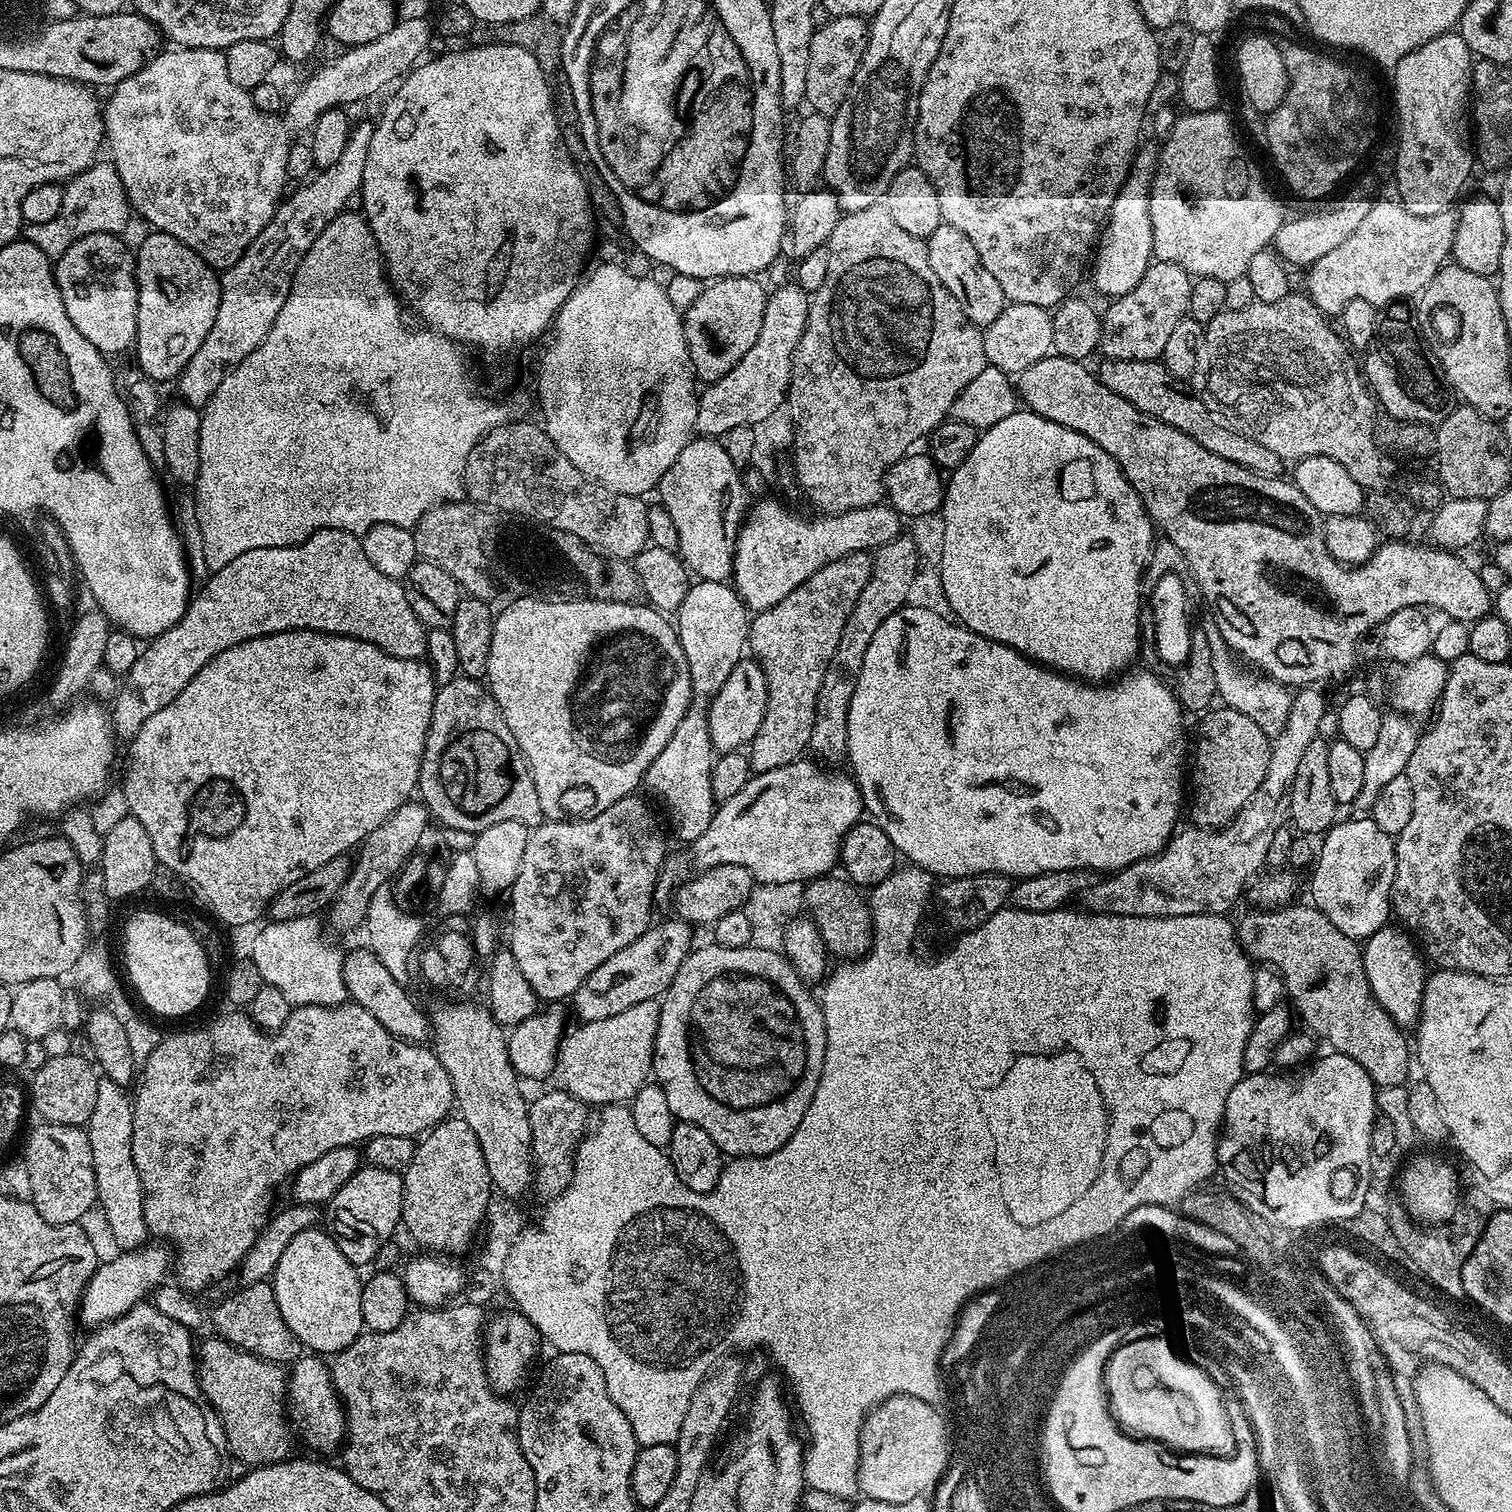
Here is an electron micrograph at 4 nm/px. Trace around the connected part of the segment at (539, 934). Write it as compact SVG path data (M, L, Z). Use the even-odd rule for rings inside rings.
M633 794L622 798L606 810L580 818L584 820L569 818L545 822L528 833L521 872L510 891L510 947L523 977L541 1001L567 1001L606 958L618 954L622 946L630 946L630 942L653 923L656 885L660 883L660 873L666 864L664 832L655 814L638 797Z

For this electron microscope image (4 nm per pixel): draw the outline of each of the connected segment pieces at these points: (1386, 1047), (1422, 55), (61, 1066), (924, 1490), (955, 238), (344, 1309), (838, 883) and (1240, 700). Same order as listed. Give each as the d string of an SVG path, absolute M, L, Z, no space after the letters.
M1285 903L1269 907L1269 912L1248 912L1235 925L1236 938L1244 953L1253 961L1276 969L1284 978L1284 991L1295 1015L1304 1019L1304 1024L1313 1037L1325 1040L1332 1052L1341 1052L1354 1058L1375 1082L1377 1089L1396 1088L1408 1076L1408 1067L1413 1067L1414 1056L1405 1029L1386 1014L1386 1010L1374 998L1364 969L1364 953L1357 941L1351 940L1326 914L1319 912L1311 903Z
M1453 30L1443 32L1438 38L1430 38L1430 42L1426 42L1422 46L1418 46L1414 50L1410 50L1410 54L1406 54L1406 58L1402 58L1391 69L1392 72L1392 92L1396 95L1396 116L1400 119L1400 138L1396 143L1396 159L1394 165L1394 173L1396 172L1396 192L1401 204L1406 206L1406 210L1410 210L1410 214L1418 214L1419 216L1433 216L1439 212L1449 211L1453 207L1452 203L1460 196L1460 191L1464 188L1464 183L1468 180L1468 175L1472 172L1472 164L1474 168L1474 140L1470 135L1470 97L1472 95L1472 69L1474 67L1474 57L1472 51L1466 46L1466 42L1460 37L1459 31Z
M52 1054L49 1055L46 1066L37 1068L31 1073L30 1104L31 1107L32 1104L36 1107L41 1121L49 1124L87 1125L97 1101L100 1080L93 1061L88 1060L83 1060L80 1056L56 1056L56 1054Z
M891 1396L883 1400L881 1404L876 1405L876 1407L864 1417L864 1425L860 1431L860 1463L856 1466L856 1482L859 1491L863 1493L867 1499L877 1500L878 1502L910 1502L911 1500L919 1500L927 1497L936 1491L936 1486L940 1480L943 1479L950 1463L948 1428L944 1425L945 1413L943 1411L940 1413L936 1407L937 1405L935 1403L923 1400L922 1398L914 1398L913 1396Z
M943 223L938 226L938 230L934 230L934 234L928 236L926 243L930 270L934 270L934 274L938 274L938 282L942 282L942 286L946 286L950 294L954 294L958 306L962 306L966 314L968 323L987 326L994 322L994 318L1002 314L1006 303L1002 286L998 286L998 281L990 274L990 270L982 266L982 258L978 258L978 250L974 250L970 238L966 238L962 230L954 230L954 226Z
M319 1227L302 1230L302 1234L290 1238L286 1250L282 1250L270 1283L278 1298L278 1310L282 1310L282 1318L286 1318L286 1326L298 1334L305 1349L316 1354L335 1354L350 1346L350 1342L365 1331L362 1276L356 1272L359 1272L357 1265L351 1264L331 1235Z
M840 874L819 876L803 885L803 907L820 932L825 949L841 961L858 960L872 949L872 909L865 889Z
M1206 610L1202 614L1198 620L1198 626L1206 634L1206 642L1209 643L1211 666L1214 671L1215 688L1219 701L1225 707L1244 712L1248 718L1253 719L1261 727L1262 732L1269 739L1275 739L1285 726L1286 718L1289 717L1293 695L1285 685L1279 684L1275 680L1269 680L1268 677L1258 674L1255 674L1255 677L1238 670L1235 655L1226 646L1222 630L1219 629L1212 612Z

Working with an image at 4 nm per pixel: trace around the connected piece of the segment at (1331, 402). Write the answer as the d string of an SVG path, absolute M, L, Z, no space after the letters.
M1307 294L1296 295L1278 298L1278 302L1257 302L1246 306L1246 310L1225 310L1207 324L1206 364L1212 367L1212 384L1216 389L1212 396L1203 397L1204 404L1229 428L1274 450L1285 462L1311 456L1334 458L1334 462L1350 470L1350 478L1358 485L1373 484L1386 470L1379 465L1381 451L1372 441L1369 419L1374 400L1369 387L1361 387L1357 380L1362 373L1357 357L1355 360L1351 356L1343 335L1328 325L1329 317L1314 306L1312 299Z

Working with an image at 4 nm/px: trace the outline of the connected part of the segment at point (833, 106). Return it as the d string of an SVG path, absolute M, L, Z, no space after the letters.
M834 16L828 23L817 27L810 42L810 71L806 78L804 95L807 107L811 111L829 118L836 115L862 62L869 27L869 21L862 16Z

